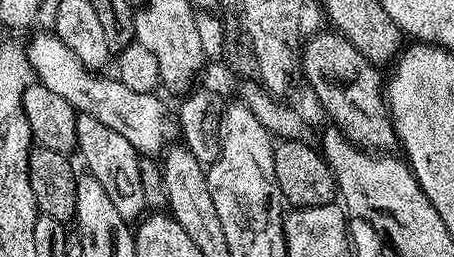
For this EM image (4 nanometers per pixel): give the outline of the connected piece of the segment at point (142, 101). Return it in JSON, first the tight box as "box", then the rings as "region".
{"box":[25,31,177,155],"region":[[[39,31],[35,38],[31,42],[26,42],[25,52],[27,55],[27,61],[32,67],[32,70],[37,74],[37,81],[47,87],[49,91],[53,91],[54,94],[61,95],[62,98],[67,99],[68,102],[78,111],[79,113],[87,113],[93,119],[101,119],[101,123],[105,123],[105,127],[113,127],[113,131],[117,131],[117,135],[125,135],[125,139],[129,139],[129,143],[133,143],[135,152],[140,155],[159,155],[164,152],[176,140],[177,137],[177,121],[173,116],[172,110],[171,113],[167,110],[167,105],[165,102],[159,98],[159,95],[155,93],[142,93],[141,91],[129,91],[129,87],[125,87],[125,83],[121,83],[114,76],[108,75],[108,77],[99,77],[103,75],[96,75],[92,70],[86,69],[85,66],[81,63],[81,59],[77,59],[77,55],[73,55],[73,51],[69,47],[65,47],[65,43],[61,43],[61,39],[52,35],[47,31]]]}

